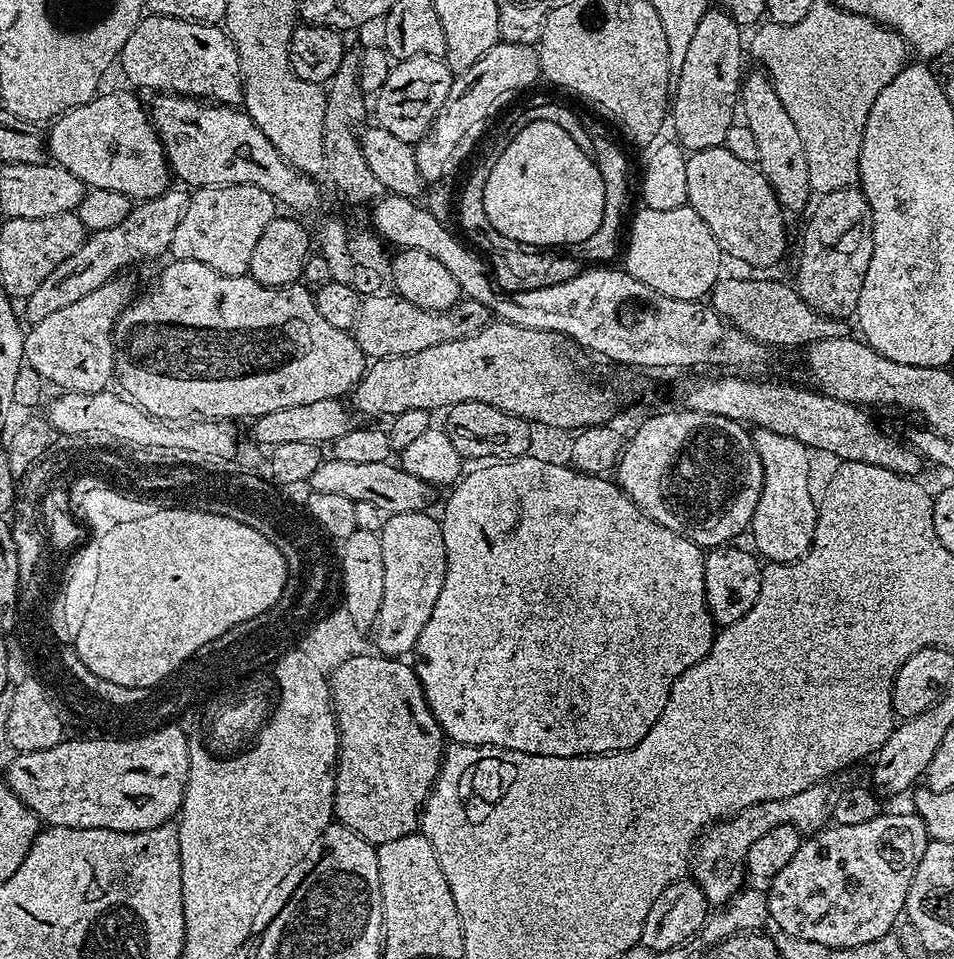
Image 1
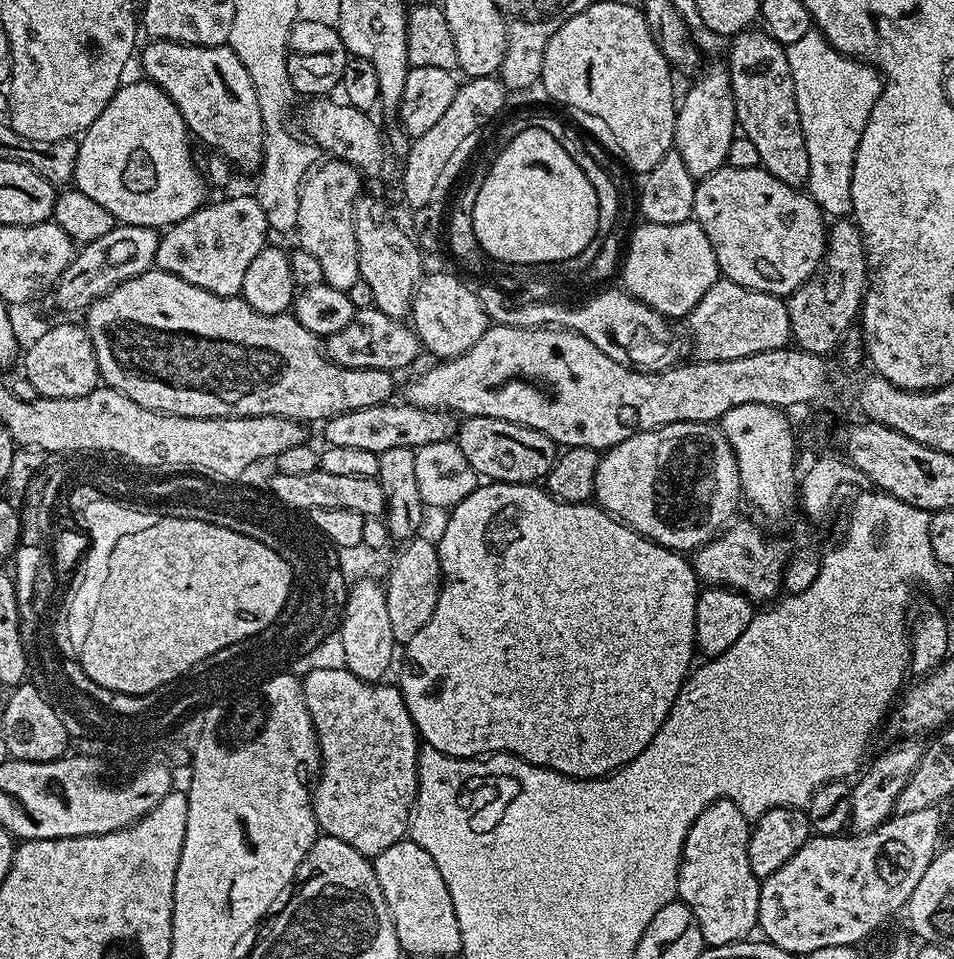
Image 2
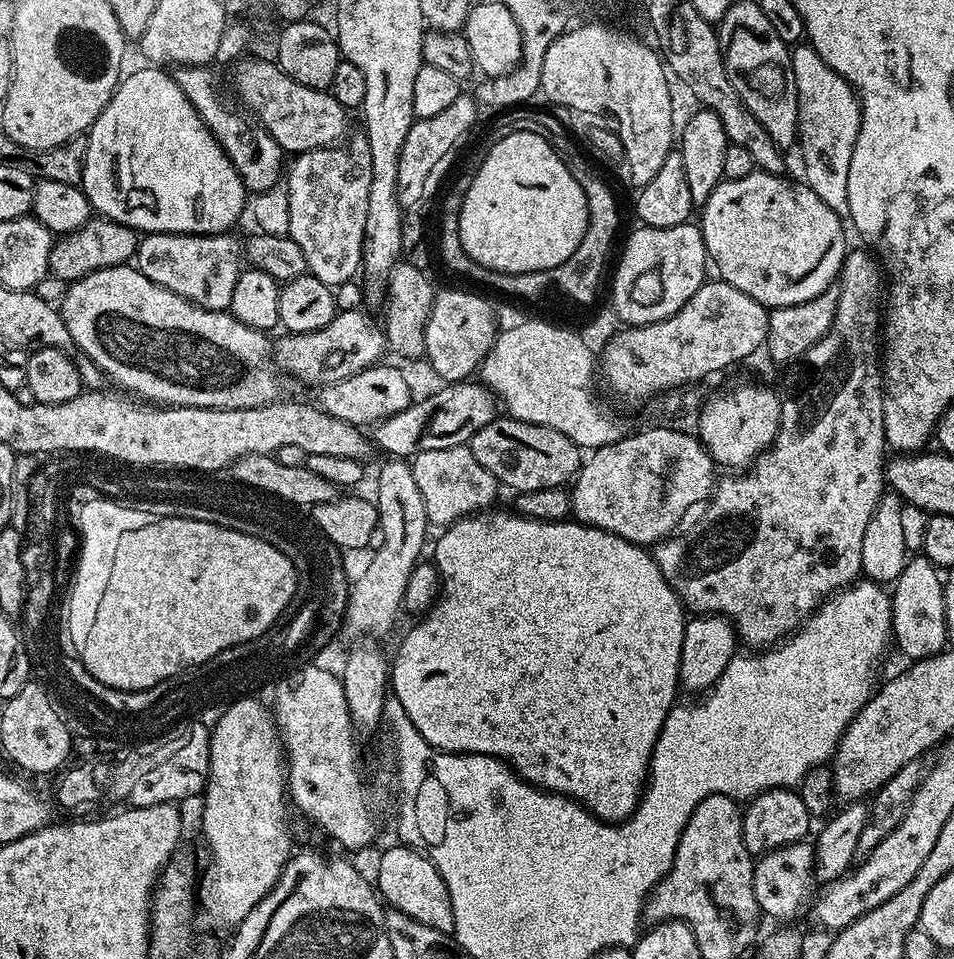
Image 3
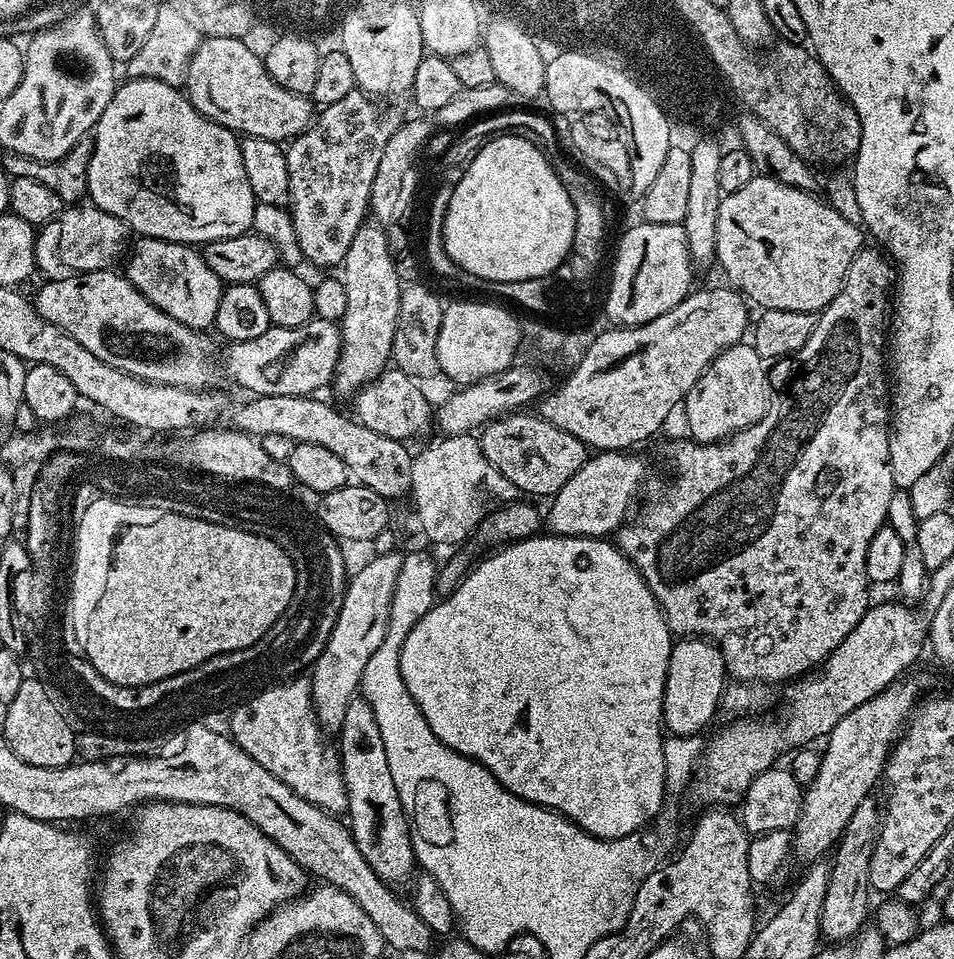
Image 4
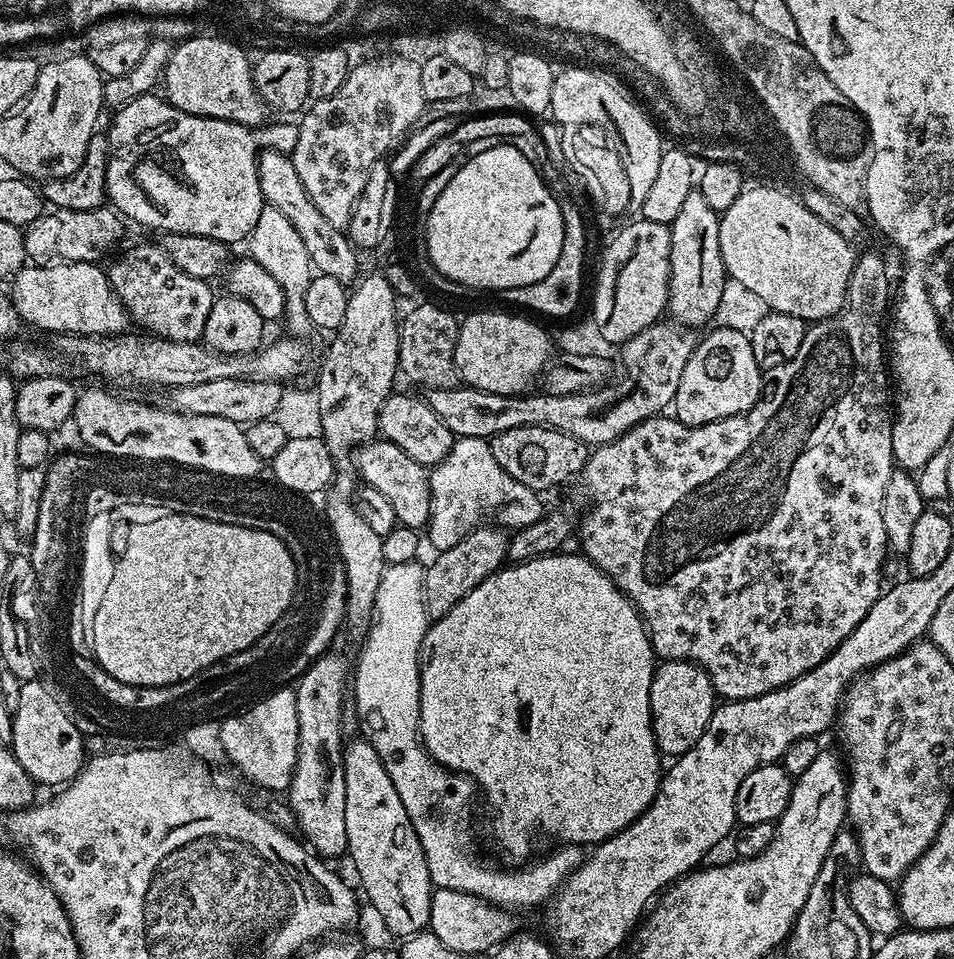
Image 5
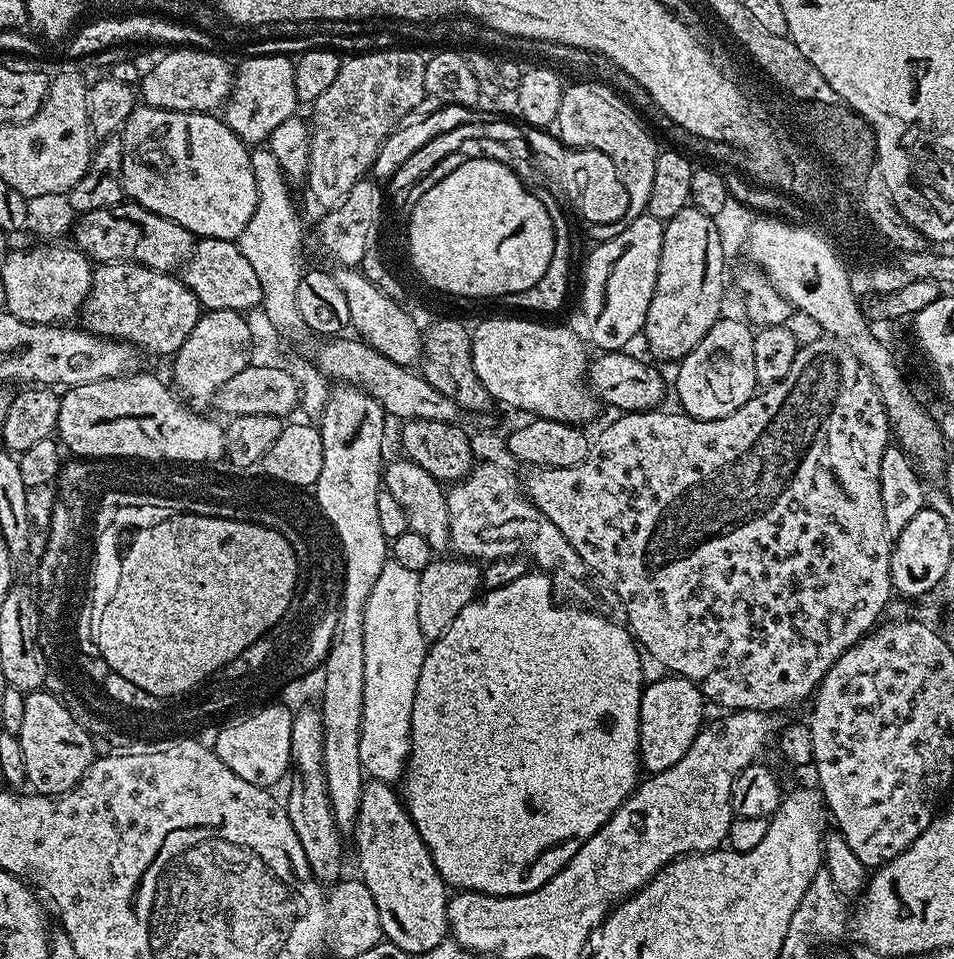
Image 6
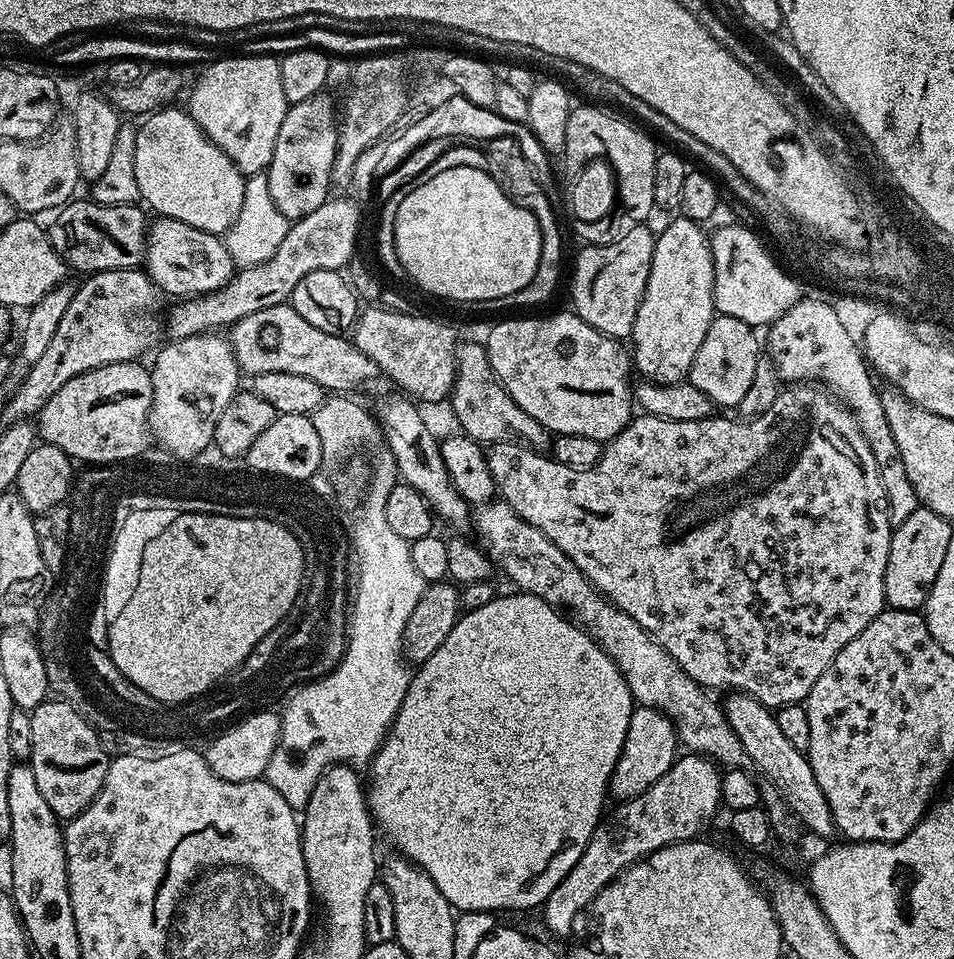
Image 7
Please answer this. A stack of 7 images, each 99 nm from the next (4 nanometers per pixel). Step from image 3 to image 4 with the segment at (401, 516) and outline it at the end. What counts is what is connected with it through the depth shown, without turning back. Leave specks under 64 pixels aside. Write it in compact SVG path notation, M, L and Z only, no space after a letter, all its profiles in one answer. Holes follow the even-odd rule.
M395 551L381 556L373 555L371 559L347 581L344 601L330 638L310 669L312 709L316 712L316 721L321 729L328 734L339 733L342 718L346 718L346 706L350 706L360 692L360 679L366 670L366 662L370 662L374 650L382 646L382 638L386 638L386 626L390 622L394 586L398 582L398 572L402 570L404 556Z

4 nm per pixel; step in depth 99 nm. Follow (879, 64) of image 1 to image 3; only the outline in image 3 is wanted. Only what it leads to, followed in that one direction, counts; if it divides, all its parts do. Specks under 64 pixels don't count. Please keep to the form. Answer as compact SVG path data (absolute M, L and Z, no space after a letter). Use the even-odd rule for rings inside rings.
M796 46L791 49L792 69L794 70L794 86L798 90L800 99L800 119L802 121L798 129L798 149L804 155L803 183L807 184L830 210L834 210L841 218L847 217L850 210L850 198L848 197L848 179L850 178L850 158L854 154L854 142L860 133L860 97L845 80L810 46Z

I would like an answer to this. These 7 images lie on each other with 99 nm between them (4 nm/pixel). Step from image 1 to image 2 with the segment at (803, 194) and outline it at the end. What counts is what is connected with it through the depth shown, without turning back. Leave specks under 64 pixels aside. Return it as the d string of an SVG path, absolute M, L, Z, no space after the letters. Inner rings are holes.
M763 30L740 32L731 37L730 44L732 49L728 52L726 67L739 131L750 138L750 142L754 142L760 167L778 178L778 182L786 182L786 186L791 188L803 189L810 174L810 154L806 150L806 138L798 118L794 78L790 74L785 45L778 43Z

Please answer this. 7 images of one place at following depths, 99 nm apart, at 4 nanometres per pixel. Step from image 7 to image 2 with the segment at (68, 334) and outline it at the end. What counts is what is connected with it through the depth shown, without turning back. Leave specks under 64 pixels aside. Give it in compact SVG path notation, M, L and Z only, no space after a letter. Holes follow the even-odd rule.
M252 194L212 203L190 214L190 218L182 218L182 222L163 229L155 267L194 286L202 286L202 290L210 290L210 294L240 296L246 269L266 246L267 240L264 239L270 236L266 214L262 214L262 206L258 206Z

